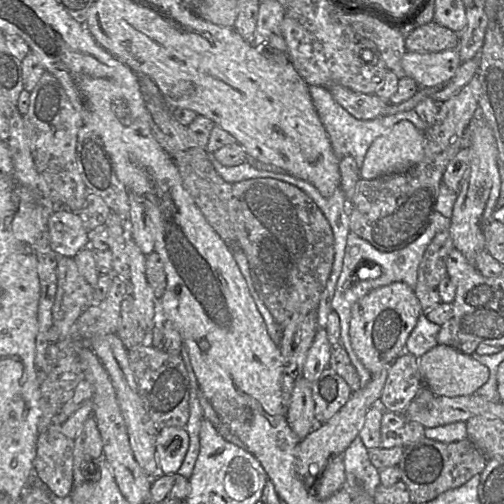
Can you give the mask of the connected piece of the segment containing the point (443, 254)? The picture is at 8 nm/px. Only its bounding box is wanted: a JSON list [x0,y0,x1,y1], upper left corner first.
[414,229,453,314]

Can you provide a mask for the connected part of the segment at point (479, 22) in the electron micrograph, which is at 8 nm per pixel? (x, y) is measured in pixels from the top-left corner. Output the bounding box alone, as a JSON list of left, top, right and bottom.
[457,7,489,62]

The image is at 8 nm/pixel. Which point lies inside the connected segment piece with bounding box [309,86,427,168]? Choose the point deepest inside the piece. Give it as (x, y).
(349, 136)

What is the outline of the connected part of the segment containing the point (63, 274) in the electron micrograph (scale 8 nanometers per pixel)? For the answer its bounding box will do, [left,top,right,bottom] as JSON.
[52,256,93,338]

